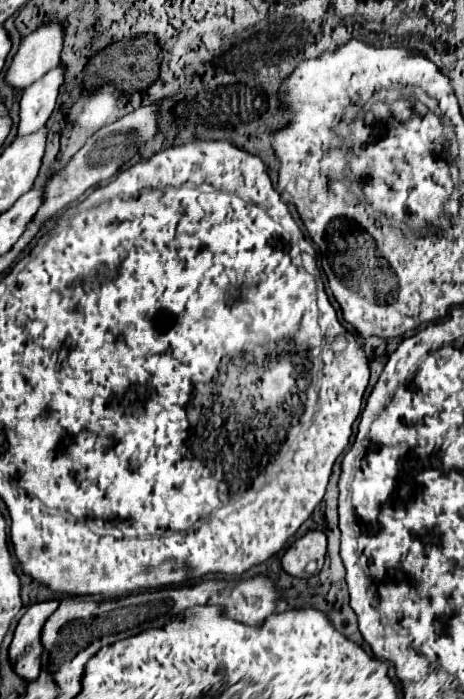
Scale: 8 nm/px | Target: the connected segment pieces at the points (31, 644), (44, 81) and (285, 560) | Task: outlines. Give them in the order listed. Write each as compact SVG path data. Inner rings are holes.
M60 599L34 603L28 607L14 631L14 639L10 643L10 661L14 663L16 673L28 681L36 679L40 673L40 657L44 653L40 633L46 619L58 609L58 605Z
M60 61L54 69L50 69L44 77L40 77L24 91L20 99L18 135L28 135L46 125L56 107L60 87L64 85L64 69L66 65Z
M308 531L296 539L282 557L282 567L288 575L308 579L320 573L326 557L326 535L322 531Z

